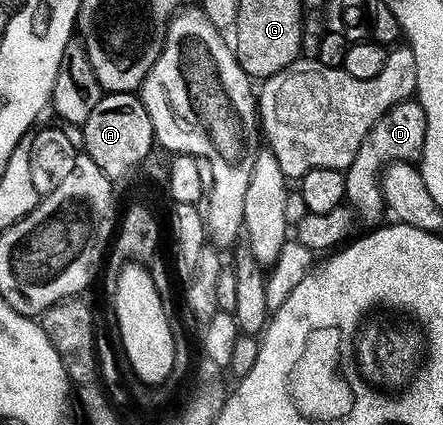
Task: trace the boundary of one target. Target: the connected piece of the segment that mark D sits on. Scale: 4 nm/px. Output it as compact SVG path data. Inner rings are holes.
M410 98L399 102L363 138L355 158L349 163L345 173L345 198L348 207L355 210L358 221L361 220L368 226L377 226L386 219L387 207L385 196L381 192L381 178L379 173L386 166L398 162L413 162L420 157L423 150L423 142L427 134L427 122L425 121L425 111L423 106L415 98Z

